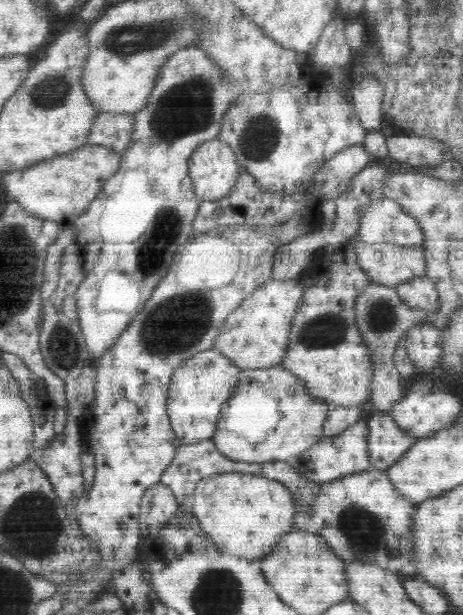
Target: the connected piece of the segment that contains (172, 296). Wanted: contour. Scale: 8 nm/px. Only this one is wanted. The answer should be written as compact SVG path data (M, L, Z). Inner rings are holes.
M363 144L352 145L342 149L331 160L327 161L315 175L315 181L311 181L306 193L311 193L311 199L305 203L303 214L292 218L281 227L275 227L275 233L267 233L261 227L249 229L248 227L233 227L231 229L217 229L211 233L211 239L223 239L229 241L239 251L239 271L235 277L221 287L201 289L201 291L189 291L183 283L179 283L177 267L179 267L178 255L174 258L173 267L168 269L167 275L157 284L152 291L149 301L145 302L143 311L138 313L121 333L117 341L96 358L95 385L93 401L81 415L82 445L93 453L95 477L89 487L83 488L73 509L73 515L77 520L80 532L84 537L92 541L103 559L102 563L110 572L120 571L137 561L137 553L141 547L143 537L139 528L140 503L144 493L152 485L160 481L161 474L172 462L177 448L180 446L170 426L167 415L166 403L168 400L168 387L172 373L184 364L185 360L193 355L211 349L215 343L217 334L224 324L225 318L243 302L252 291L261 287L272 278L273 255L283 244L317 229L323 223L321 211L324 201L331 200L346 190L350 177L363 171L373 161Z

